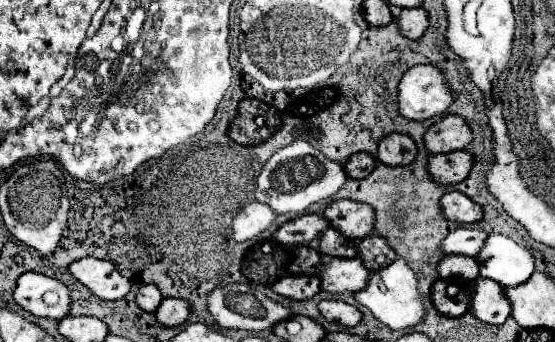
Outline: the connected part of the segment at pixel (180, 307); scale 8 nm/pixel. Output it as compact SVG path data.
M164 299L160 303L160 307L156 309L156 317L162 325L182 325L188 315L190 315L190 309L192 309L192 303L190 301L182 301L182 299Z

